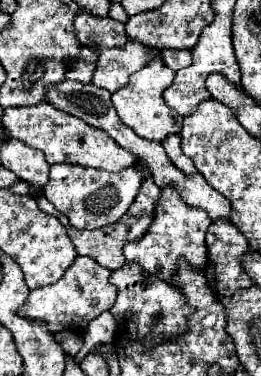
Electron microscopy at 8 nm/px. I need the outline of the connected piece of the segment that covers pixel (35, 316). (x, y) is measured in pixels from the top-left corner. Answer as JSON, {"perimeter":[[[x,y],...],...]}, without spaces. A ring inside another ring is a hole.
{"perimeter":[[[76,257],[58,283],[30,291],[28,299],[18,309],[18,315],[32,321],[46,323],[50,333],[74,331],[82,335],[86,331],[86,325],[100,313],[108,311],[116,301],[116,287],[108,279],[110,279],[110,271],[106,267],[100,267],[94,259]]]}

